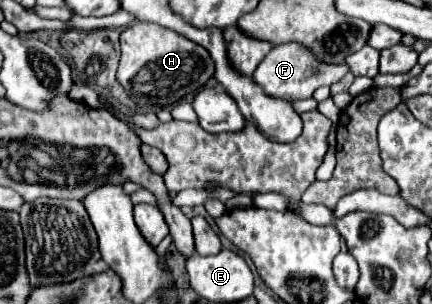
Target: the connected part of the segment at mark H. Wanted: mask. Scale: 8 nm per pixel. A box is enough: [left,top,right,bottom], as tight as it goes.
[117,22,215,106]

